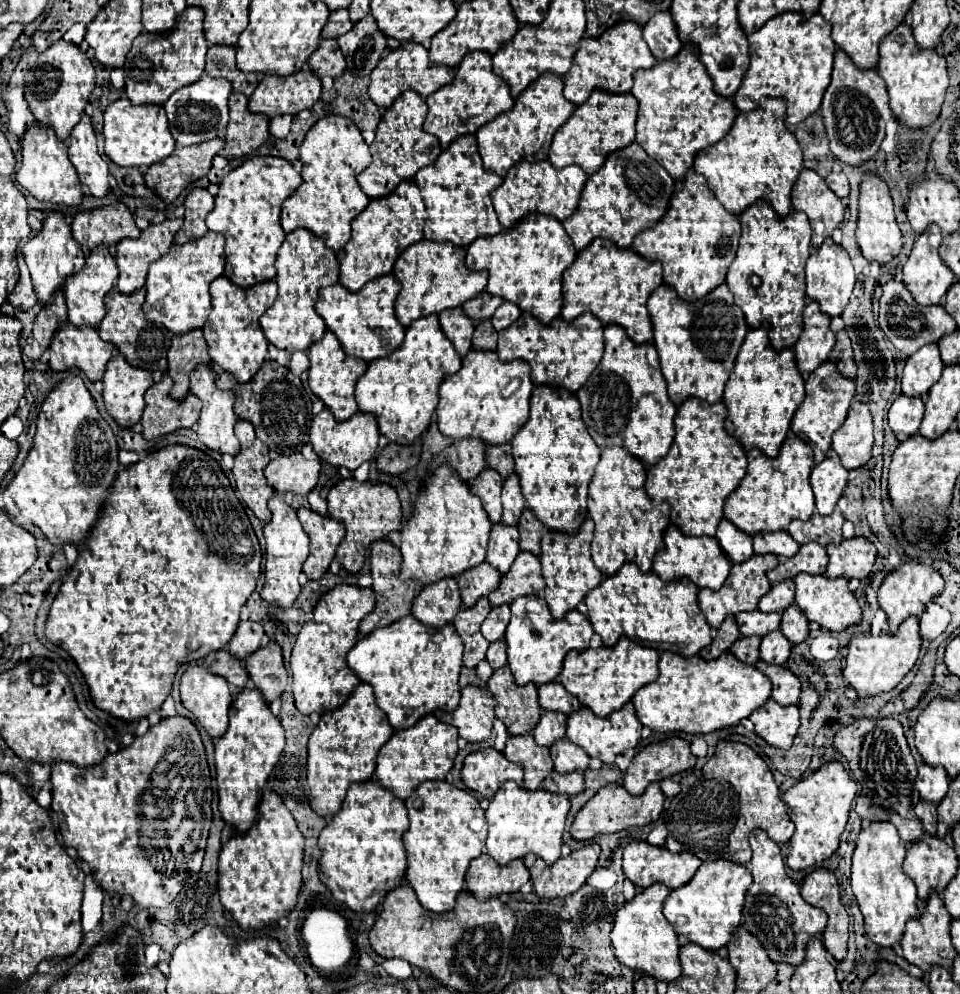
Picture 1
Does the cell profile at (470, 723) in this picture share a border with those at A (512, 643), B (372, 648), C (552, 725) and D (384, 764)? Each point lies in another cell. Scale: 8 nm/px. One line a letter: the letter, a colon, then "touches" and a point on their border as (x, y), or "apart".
A: apart
B: touches (455, 709)
C: apart
D: touches (447, 723)

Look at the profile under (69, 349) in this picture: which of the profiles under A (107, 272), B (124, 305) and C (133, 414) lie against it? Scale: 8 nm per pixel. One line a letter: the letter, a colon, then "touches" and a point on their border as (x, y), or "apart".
A: touches (82, 326)
B: touches (105, 341)
C: touches (106, 366)

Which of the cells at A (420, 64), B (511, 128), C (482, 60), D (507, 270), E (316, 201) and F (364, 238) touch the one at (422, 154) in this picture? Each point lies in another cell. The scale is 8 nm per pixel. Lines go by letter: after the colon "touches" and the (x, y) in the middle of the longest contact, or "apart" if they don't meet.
A: touches (405, 91)
B: apart
C: touches (427, 131)
D: apart
E: touches (363, 171)
F: touches (393, 191)

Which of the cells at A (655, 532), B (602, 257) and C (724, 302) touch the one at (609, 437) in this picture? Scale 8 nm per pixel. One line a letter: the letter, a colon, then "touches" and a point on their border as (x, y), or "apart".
A: touches (628, 453)
B: touches (626, 334)
C: touches (663, 375)

